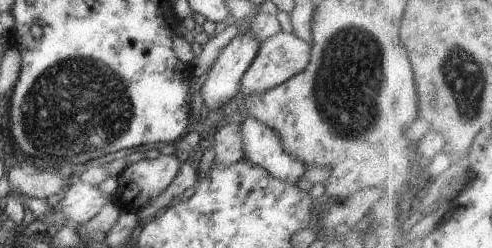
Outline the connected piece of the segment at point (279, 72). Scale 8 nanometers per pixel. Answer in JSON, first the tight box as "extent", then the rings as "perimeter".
{"extent":[240,31,310,96],"perimeter":[[[279,31],[277,34],[266,38],[258,48],[257,56],[251,66],[245,71],[240,82],[240,88],[245,96],[252,93],[262,93],[283,84],[293,75],[302,71],[310,59],[309,46],[304,40],[297,38],[293,33]]]}

